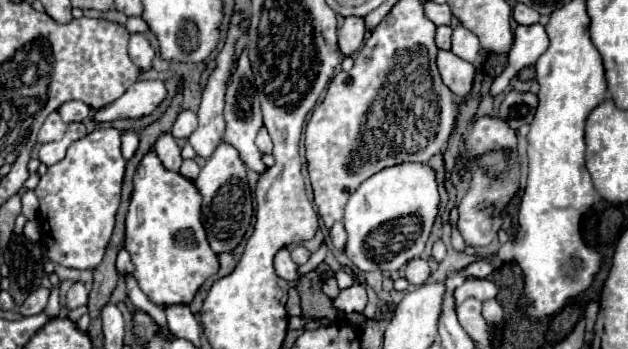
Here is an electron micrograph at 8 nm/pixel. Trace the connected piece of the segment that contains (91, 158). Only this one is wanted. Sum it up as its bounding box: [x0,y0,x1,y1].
[34,128,126,270]

